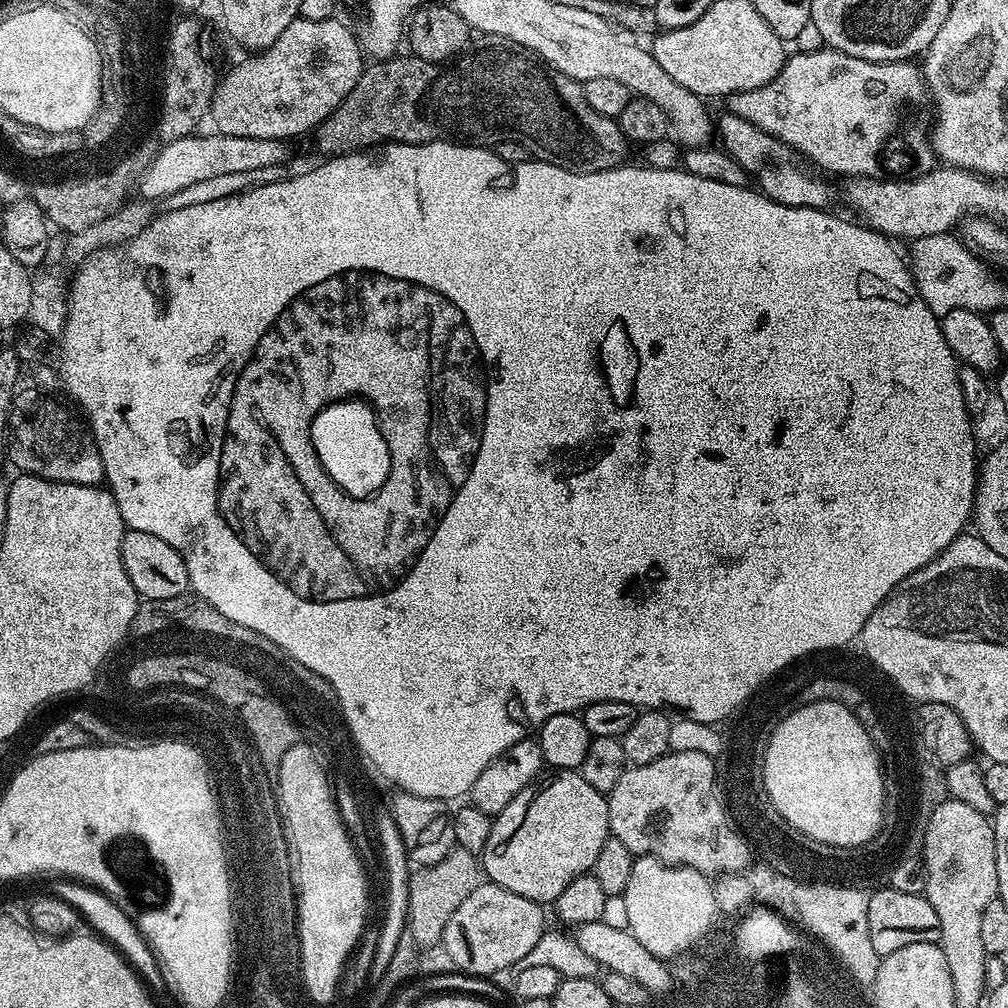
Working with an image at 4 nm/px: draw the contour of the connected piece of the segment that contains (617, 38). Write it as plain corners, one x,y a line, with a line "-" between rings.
559,2
553,3
552,12
536,12
533,16
520,16
516,20
516,28
499,29
498,34
504,40
518,42
518,46
526,46
534,55
539,56
545,64
554,70
566,74
570,78
581,82
590,78
615,78
622,82
632,93
638,96
650,98
666,114
668,123
674,136
684,143
685,149
703,148
709,143
708,140
714,136
714,116
708,113
708,108
701,97
695,96
686,86
678,86
662,66
652,56
647,47
644,48
641,41
633,32
618,26
614,22
606,22
606,18
598,18
598,14
589,14
586,10
577,10
574,6
562,6

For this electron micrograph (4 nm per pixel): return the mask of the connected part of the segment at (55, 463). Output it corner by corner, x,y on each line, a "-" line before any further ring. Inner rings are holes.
31,386
17,391
10,406
6,437
8,456
17,468
15,471
67,484
99,485
104,480
102,454
98,454
96,440
85,421
77,416
71,416
49,393

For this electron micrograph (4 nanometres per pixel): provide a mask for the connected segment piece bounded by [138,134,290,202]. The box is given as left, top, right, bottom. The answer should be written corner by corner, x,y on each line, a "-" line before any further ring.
193,134
186,138
167,141
152,159
152,165
144,171
138,192
148,200
167,201
168,196
191,186
194,182
220,177
221,174
235,174
262,167
278,166
289,159
289,145
283,140
270,138
242,138
241,136
200,136

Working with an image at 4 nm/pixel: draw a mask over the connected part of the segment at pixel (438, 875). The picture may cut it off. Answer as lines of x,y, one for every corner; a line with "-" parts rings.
455,847
441,862
430,867
417,867
408,880
408,931
414,938
426,938
426,950
437,947
442,941
447,922
454,911
477,889
482,882
482,866
475,853

